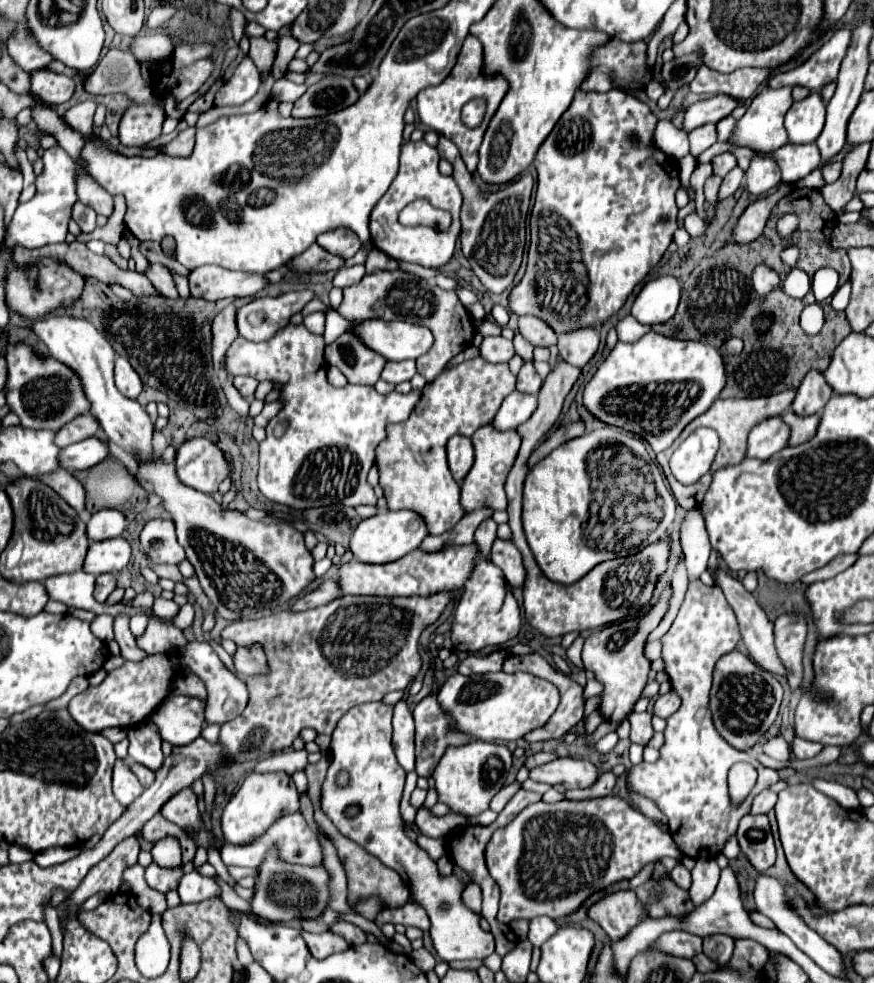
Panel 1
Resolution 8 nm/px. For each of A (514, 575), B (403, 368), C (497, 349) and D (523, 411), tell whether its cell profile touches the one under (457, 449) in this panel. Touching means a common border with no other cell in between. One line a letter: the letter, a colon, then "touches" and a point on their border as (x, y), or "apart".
A: apart
B: apart
C: apart
D: apart

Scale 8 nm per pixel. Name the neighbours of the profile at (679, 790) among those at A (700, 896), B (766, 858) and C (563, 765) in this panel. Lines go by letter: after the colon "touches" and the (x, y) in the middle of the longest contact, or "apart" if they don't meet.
A: touches (705, 859)
B: touches (738, 824)
C: apart

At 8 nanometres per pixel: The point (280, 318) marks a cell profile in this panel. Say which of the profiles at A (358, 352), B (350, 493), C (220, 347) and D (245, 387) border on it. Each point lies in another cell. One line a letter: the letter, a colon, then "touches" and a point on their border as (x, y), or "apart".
A: apart
B: touches (263, 341)
C: touches (236, 322)
D: apart

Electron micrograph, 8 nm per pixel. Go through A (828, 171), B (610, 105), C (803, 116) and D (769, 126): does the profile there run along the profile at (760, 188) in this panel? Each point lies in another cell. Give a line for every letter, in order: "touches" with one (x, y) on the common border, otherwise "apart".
A: apart
B: apart
C: apart
D: touches (763, 151)

